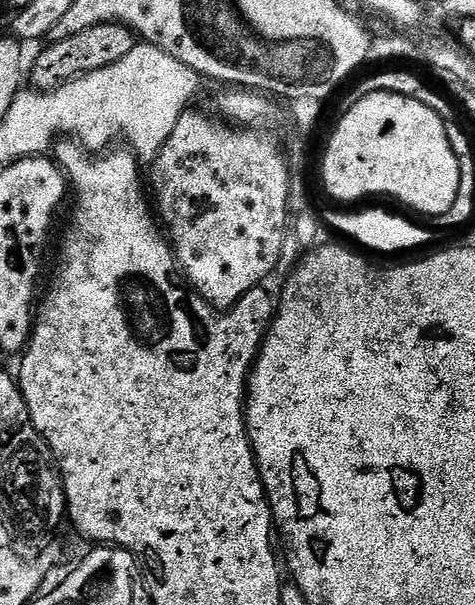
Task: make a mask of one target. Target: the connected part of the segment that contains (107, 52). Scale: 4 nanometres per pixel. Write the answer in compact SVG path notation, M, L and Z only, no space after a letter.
M119 22L97 24L93 28L85 28L85 32L77 32L77 36L69 36L69 40L57 40L47 44L47 47L35 58L35 63L29 66L29 82L37 90L56 90L72 78L81 74L97 72L109 64L117 64L133 52L137 44L137 35L128 26Z

